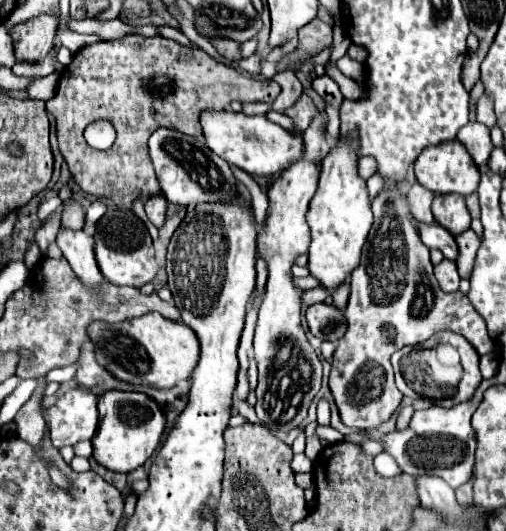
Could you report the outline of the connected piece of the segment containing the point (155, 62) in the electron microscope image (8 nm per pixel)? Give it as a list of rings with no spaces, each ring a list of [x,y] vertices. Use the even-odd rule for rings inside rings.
[[[126,35],[116,41],[100,41],[96,45],[88,45],[80,49],[74,55],[72,65],[64,67],[62,79],[58,81],[56,95],[46,103],[46,111],[52,113],[56,119],[60,153],[68,161],[68,169],[74,181],[80,185],[80,189],[96,197],[106,197],[114,201],[114,205],[118,205],[120,209],[132,209],[132,203],[136,197],[146,199],[146,197],[152,197],[152,193],[160,191],[160,185],[148,155],[148,137],[158,127],[172,127],[186,135],[202,135],[200,115],[204,111],[226,111],[232,101],[242,101],[242,99],[272,103],[278,93],[280,93],[280,85],[276,81],[242,75],[236,69],[216,63],[202,49],[184,47],[164,37]],[[96,119],[110,121],[118,131],[114,145],[106,151],[88,147],[82,135],[86,125]]]

